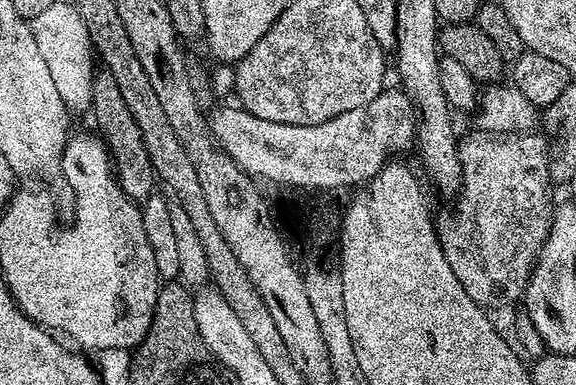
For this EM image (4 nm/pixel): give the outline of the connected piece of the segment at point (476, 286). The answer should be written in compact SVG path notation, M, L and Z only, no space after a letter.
M482 131L476 132L476 137L462 138L459 141L459 159L461 161L461 175L463 176L463 188L457 194L459 202L455 210L448 217L438 218L437 232L439 242L445 251L445 259L449 259L449 267L453 267L453 275L457 275L457 283L465 287L465 295L473 299L488 311L503 306L514 306L515 300L522 298L527 291L527 284L531 282L531 273L535 270L535 264L539 262L541 247L551 230L551 218L553 216L553 205L547 202L547 188L551 185L551 173L553 165L549 160L549 141L546 136L534 137L534 132L528 131L522 135L488 135Z

